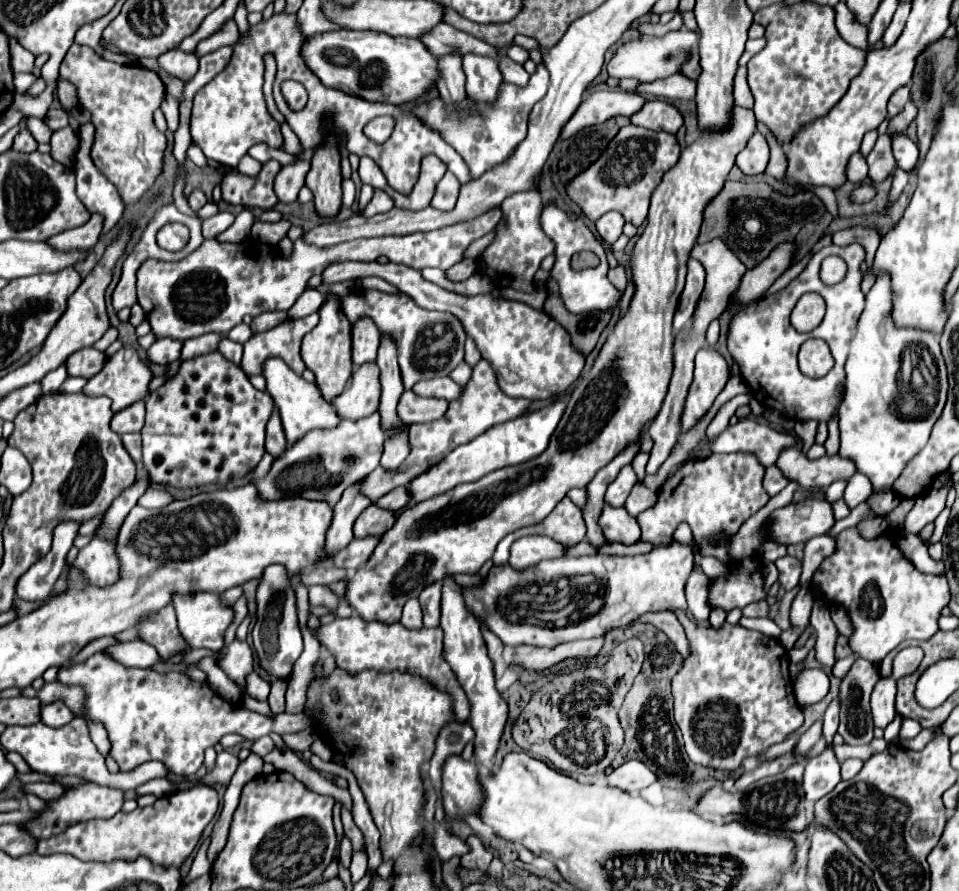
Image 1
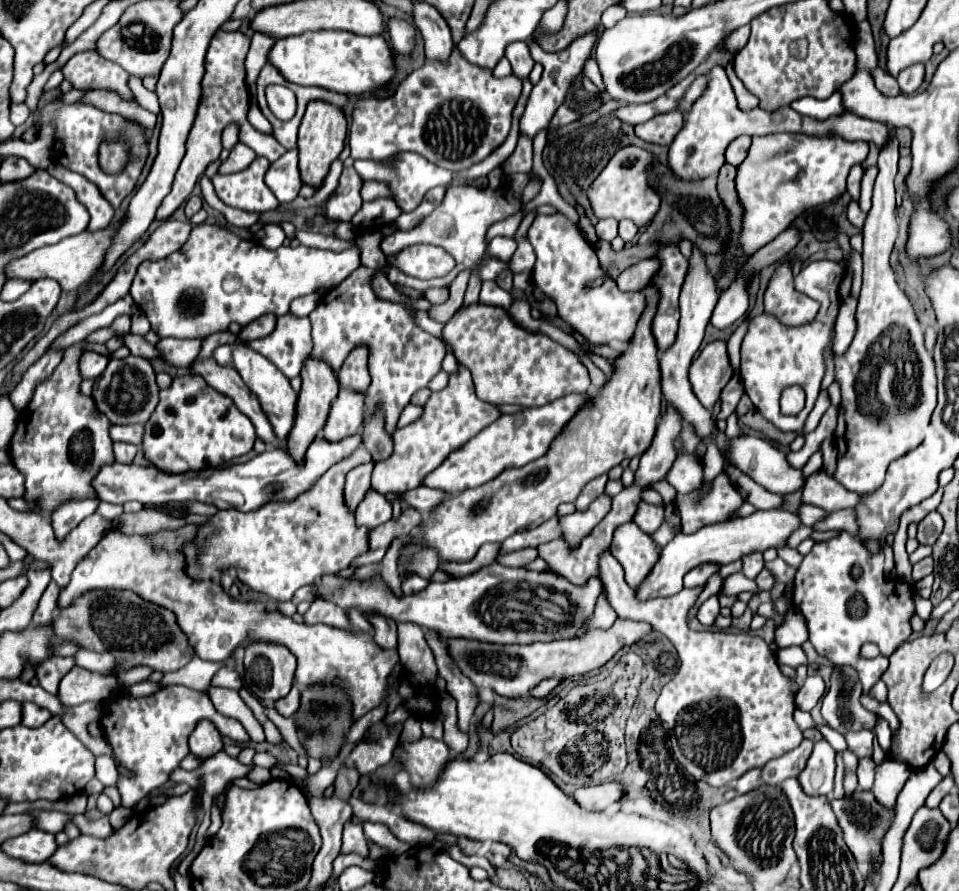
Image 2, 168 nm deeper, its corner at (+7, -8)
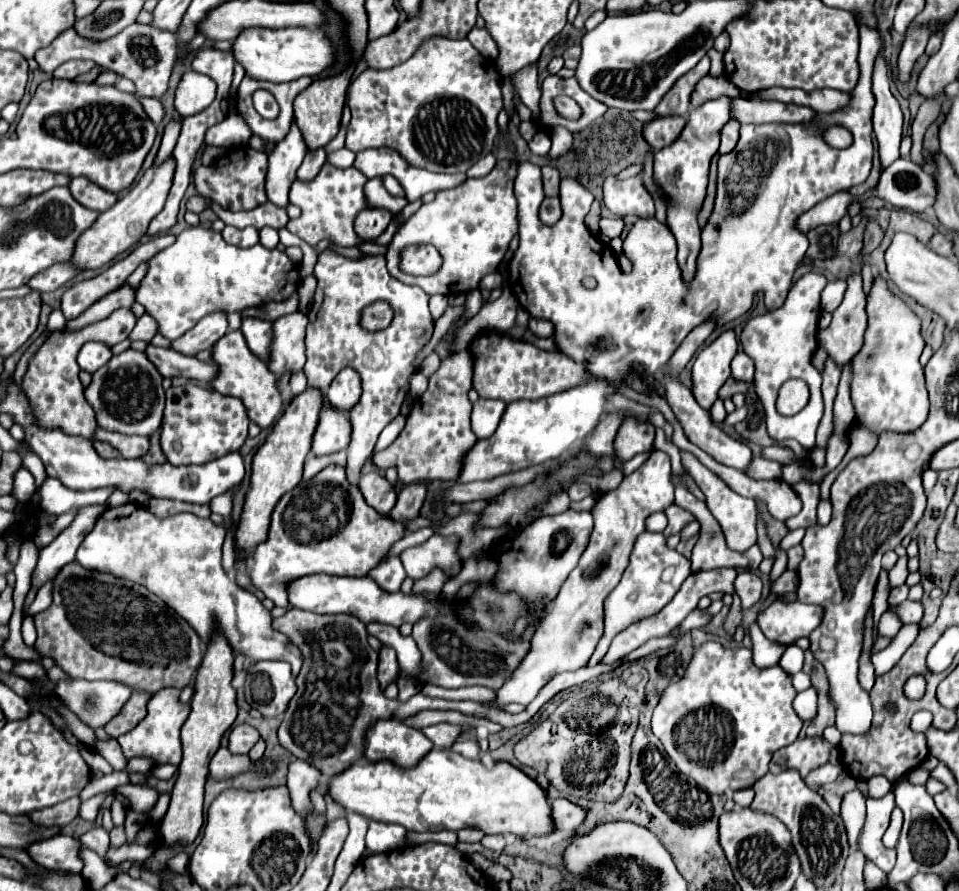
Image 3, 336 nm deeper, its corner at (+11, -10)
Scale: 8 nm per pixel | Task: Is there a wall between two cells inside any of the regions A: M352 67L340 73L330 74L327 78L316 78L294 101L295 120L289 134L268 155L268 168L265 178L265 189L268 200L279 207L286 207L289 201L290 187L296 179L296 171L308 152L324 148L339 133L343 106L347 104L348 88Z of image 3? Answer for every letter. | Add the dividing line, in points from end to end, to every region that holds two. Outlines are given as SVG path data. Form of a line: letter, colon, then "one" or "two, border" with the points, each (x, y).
A: two, border (293, 122), (300, 131), (307, 152)

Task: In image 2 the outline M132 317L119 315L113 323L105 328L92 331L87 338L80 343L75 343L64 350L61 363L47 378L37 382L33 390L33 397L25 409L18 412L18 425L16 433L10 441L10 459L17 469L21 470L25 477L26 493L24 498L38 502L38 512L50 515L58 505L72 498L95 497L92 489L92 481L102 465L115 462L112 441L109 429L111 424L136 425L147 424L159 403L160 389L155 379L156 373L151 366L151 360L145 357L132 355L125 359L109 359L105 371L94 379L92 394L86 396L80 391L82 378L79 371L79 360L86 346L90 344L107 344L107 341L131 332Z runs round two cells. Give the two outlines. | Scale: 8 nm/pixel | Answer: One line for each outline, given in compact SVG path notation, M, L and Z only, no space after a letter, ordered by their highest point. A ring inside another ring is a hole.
M119 315L105 328L92 331L80 343L64 350L61 363L47 378L37 382L33 397L18 412L16 433L10 441L10 459L25 477L24 498L38 502L38 512L50 515L58 505L72 498L95 497L92 481L102 465L115 462L109 429L112 423L97 407L91 396L80 391L82 378L79 360L86 346L107 341L131 332L132 317Z
M132 355L125 359L109 359L105 371L94 379L91 398L109 422L115 425L147 424L159 403L160 389L151 360Z

